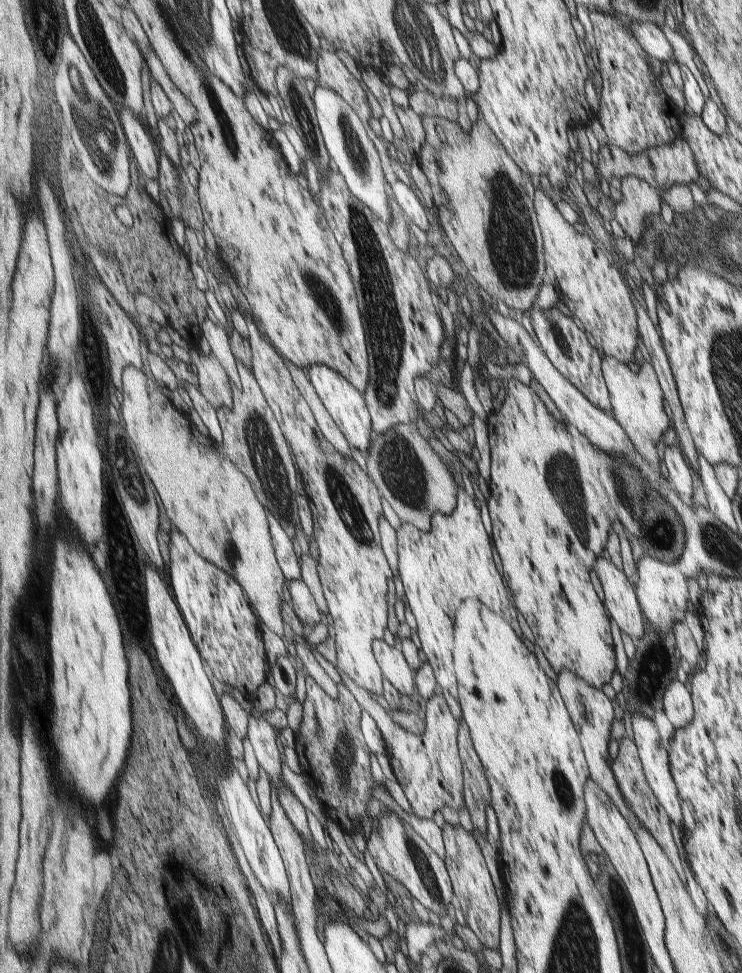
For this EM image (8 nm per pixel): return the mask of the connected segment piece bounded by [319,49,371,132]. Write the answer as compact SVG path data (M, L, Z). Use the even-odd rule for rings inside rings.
M323 49L320 52L319 76L319 84L338 92L357 111L370 132L367 122L371 120L371 106L367 100L367 87L349 72L335 51Z

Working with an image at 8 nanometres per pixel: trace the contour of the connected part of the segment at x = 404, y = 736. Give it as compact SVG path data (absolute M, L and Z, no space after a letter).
M335 666L342 684L345 684L355 700L361 700L361 706L373 716L377 726L383 734L387 746L388 762L391 766L396 782L399 784L413 815L422 819L432 819L433 814L443 810L444 806L451 806L453 810L461 810L466 806L465 794L465 764L460 752L458 736L460 722L455 718L452 708L443 694L438 690L427 704L426 732L416 735L405 730L401 722L395 722L390 711L387 712L373 693L357 685L346 673Z

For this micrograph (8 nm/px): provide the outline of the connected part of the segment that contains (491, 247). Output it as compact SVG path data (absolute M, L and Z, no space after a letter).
M483 116L474 124L471 132L467 132L459 121L453 122L441 117L423 118L423 122L425 120L433 128L440 126L445 131L445 143L437 138L437 134L429 132L429 142L425 142L425 146L420 150L423 162L421 168L433 184L435 204L439 208L441 222L458 257L469 275L490 299L503 301L510 317L514 317L515 310L521 310L522 313L531 311L533 302L541 292L541 286L548 281L548 272L543 233L534 198L529 196L525 188L523 169L508 153Z

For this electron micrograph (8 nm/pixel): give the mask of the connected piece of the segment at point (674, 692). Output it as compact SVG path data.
M673 680L665 687L662 709L671 726L675 729L686 727L693 718L694 708L688 686Z

